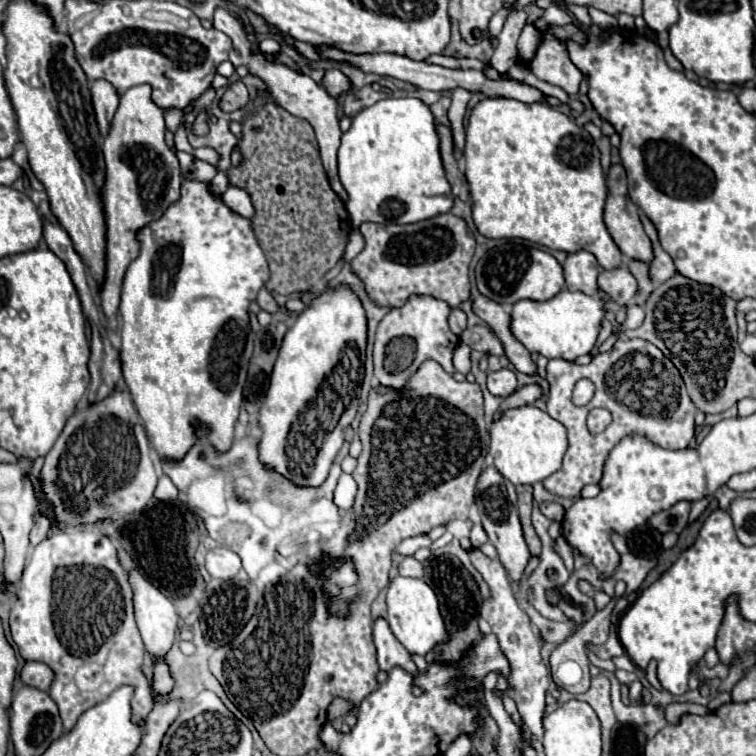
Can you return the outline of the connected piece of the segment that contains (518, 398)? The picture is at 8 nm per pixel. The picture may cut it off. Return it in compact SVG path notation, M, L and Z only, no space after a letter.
M531 383L531 385L525 385L521 389L517 389L515 393L511 393L501 405L499 405L499 413L509 409L509 407L519 407L519 405L533 405L539 397L543 395L543 389L541 385L537 383Z

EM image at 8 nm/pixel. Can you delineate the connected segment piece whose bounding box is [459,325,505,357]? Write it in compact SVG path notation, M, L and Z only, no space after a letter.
M479 325L477 327L467 327L459 337L465 345L469 345L471 349L477 349L481 353L499 355L499 357L505 355L501 341L487 327L479 327Z

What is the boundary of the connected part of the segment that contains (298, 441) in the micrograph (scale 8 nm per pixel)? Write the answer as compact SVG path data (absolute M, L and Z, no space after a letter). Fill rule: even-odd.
M337 287L319 295L307 311L299 313L295 323L285 333L275 369L271 373L271 383L265 395L265 401L259 409L257 423L261 427L259 441L259 461L265 469L287 477L297 487L321 487L329 475L329 469L343 445L343 421L353 421L359 407L359 389L363 379L363 361L365 361L365 343L367 343L367 319L361 307L361 301L345 287ZM353 361L353 379L347 375L347 367L341 363Z

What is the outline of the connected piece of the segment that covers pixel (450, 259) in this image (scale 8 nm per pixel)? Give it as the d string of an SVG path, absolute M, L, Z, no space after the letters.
M443 213L413 225L361 223L359 229L365 239L365 247L351 261L351 271L363 281L369 299L377 307L403 307L411 295L429 295L445 301L449 307L457 307L461 301L469 299L469 263L475 251L475 237L469 233L469 227L461 217L453 213Z

